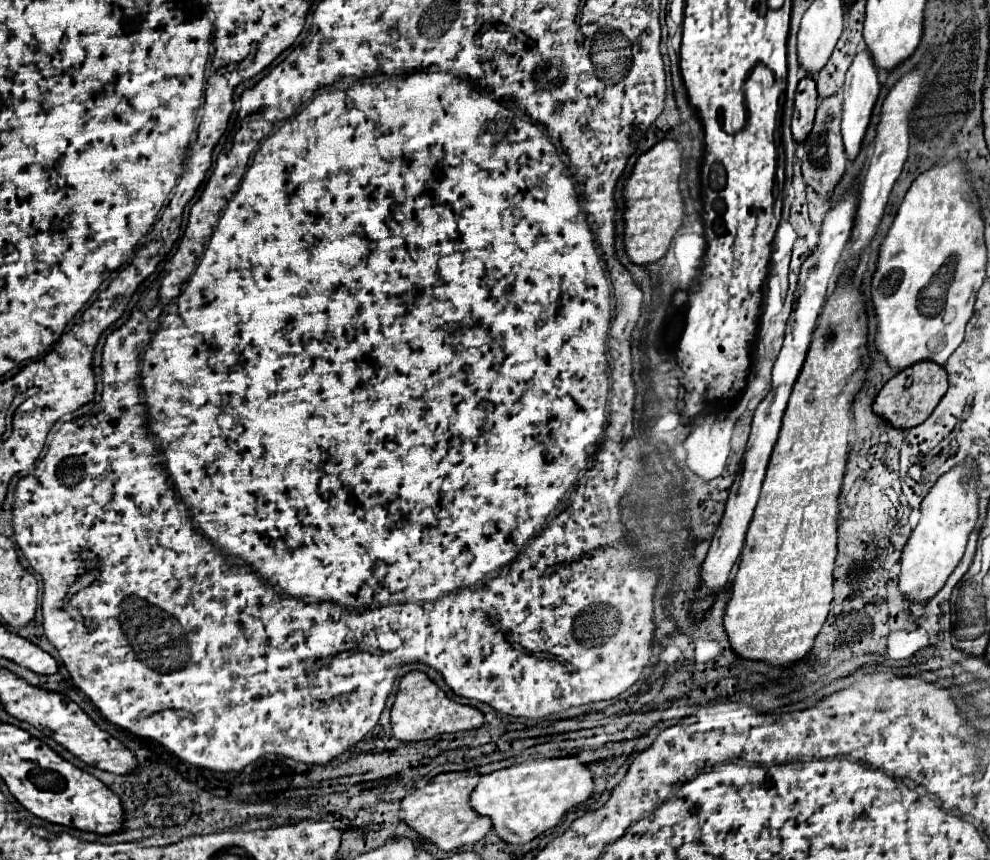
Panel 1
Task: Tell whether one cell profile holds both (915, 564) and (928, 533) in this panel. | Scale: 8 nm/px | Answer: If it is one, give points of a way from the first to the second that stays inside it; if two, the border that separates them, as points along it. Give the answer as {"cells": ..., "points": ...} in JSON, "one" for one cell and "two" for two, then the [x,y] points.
{"cells":"one","points":[[925,549]]}

